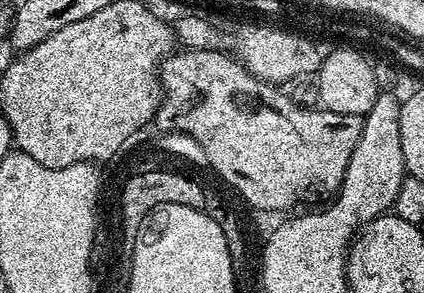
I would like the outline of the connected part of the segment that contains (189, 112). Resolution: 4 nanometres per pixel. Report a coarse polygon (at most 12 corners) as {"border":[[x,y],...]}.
{"border":[[226,50],[159,63],[154,126],[249,206],[338,188],[362,115],[299,108]]}

